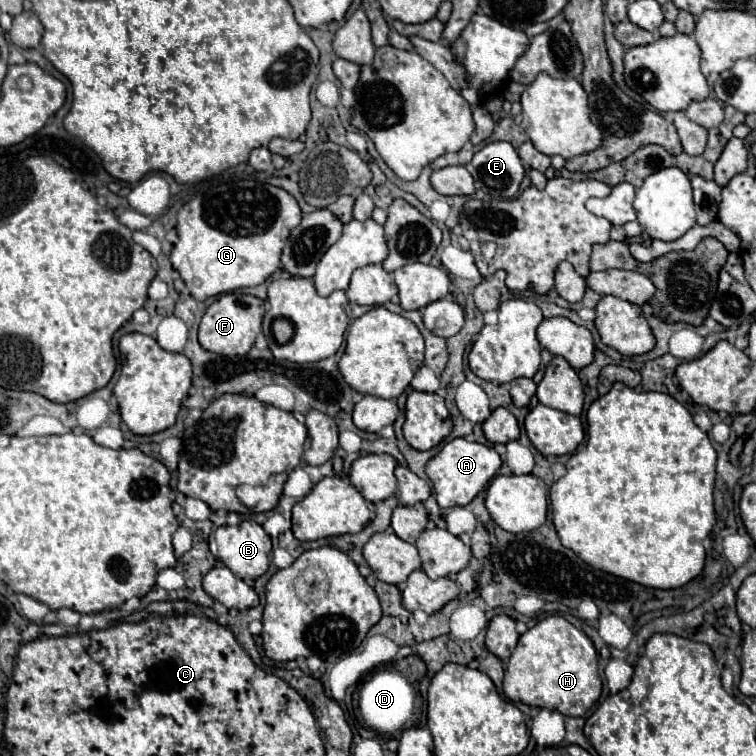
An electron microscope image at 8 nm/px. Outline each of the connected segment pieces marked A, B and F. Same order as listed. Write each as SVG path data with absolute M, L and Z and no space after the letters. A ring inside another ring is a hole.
M455 438L447 442L441 448L441 452L427 462L425 474L433 482L437 504L441 508L451 508L451 506L467 506L485 488L485 484L497 476L499 468L501 458L493 448L465 438Z
M243 520L237 526L221 526L208 538L209 549L213 556L222 562L239 578L259 578L269 568L269 554L272 552L271 538L255 520Z
M241 292L223 294L207 308L199 324L199 344L215 354L243 356L251 350L257 334L261 334L263 312L265 312L265 302L257 296L247 296Z

